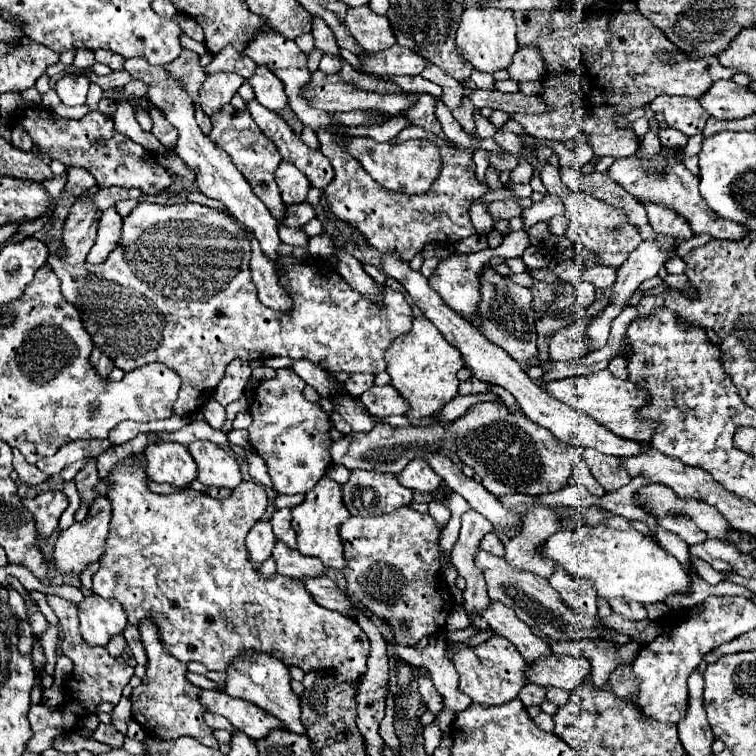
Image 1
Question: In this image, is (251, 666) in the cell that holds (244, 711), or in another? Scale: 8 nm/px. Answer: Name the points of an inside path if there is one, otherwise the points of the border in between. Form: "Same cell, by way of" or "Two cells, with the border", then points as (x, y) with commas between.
Two cells, with the border (224, 689), (229, 696), (242, 698), (258, 706), (263, 712), (268, 712), (271, 716), (277, 717), (277, 720), (280, 720), (283, 725), (283, 730)

